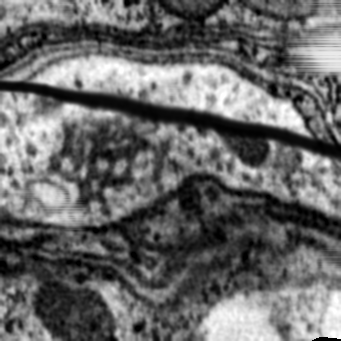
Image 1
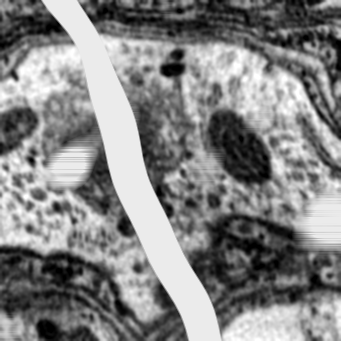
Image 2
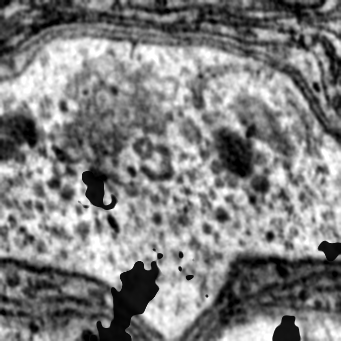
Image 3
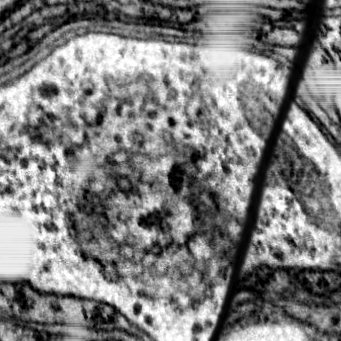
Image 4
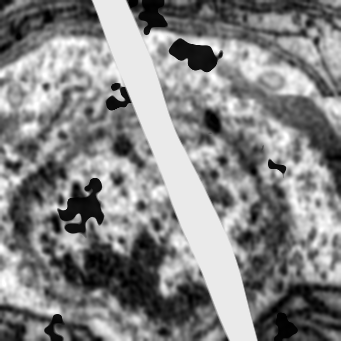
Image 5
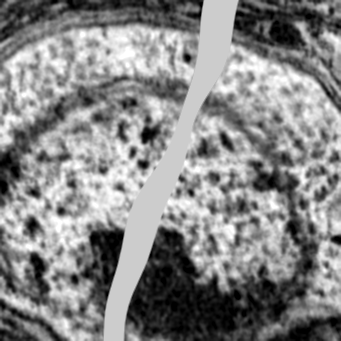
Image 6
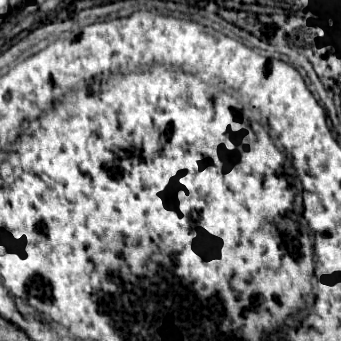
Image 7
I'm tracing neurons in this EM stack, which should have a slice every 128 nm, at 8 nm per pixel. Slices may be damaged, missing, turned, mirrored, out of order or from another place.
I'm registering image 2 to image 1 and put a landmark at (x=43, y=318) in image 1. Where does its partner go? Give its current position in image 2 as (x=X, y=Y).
(x=34, y=331)

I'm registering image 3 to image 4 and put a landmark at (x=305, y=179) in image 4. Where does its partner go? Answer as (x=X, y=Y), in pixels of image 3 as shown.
(x=318, y=182)

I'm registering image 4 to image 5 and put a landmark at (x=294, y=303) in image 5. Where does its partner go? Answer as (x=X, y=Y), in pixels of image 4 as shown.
(x=267, y=301)

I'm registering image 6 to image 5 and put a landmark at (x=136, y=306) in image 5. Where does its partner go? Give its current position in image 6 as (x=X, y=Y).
(x=149, y=304)

